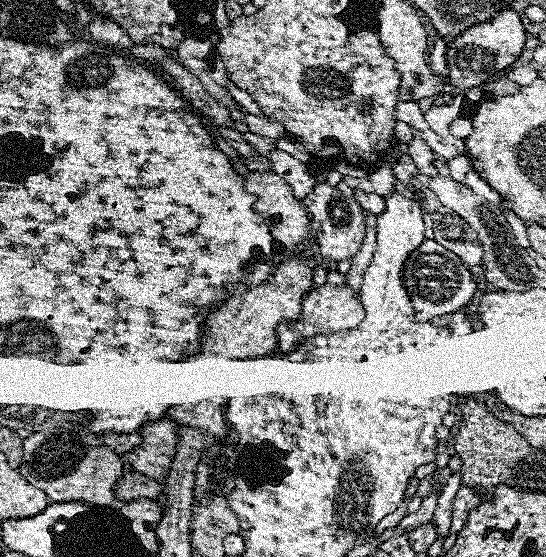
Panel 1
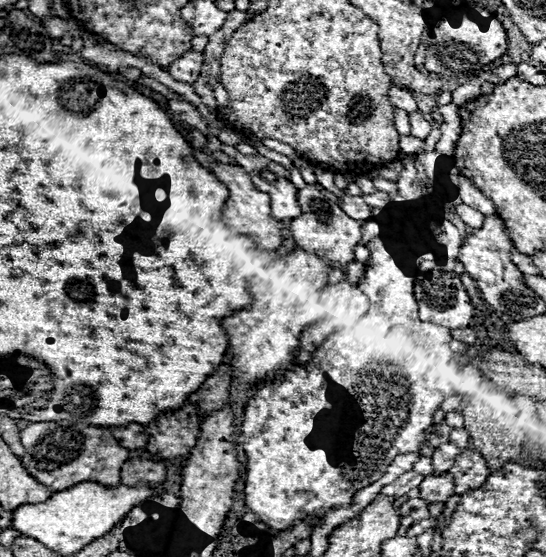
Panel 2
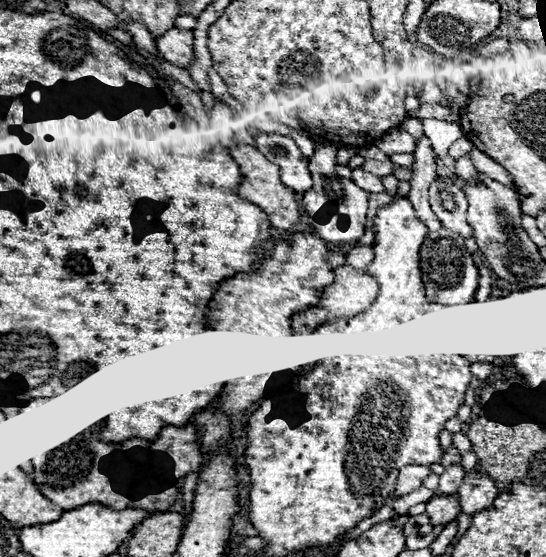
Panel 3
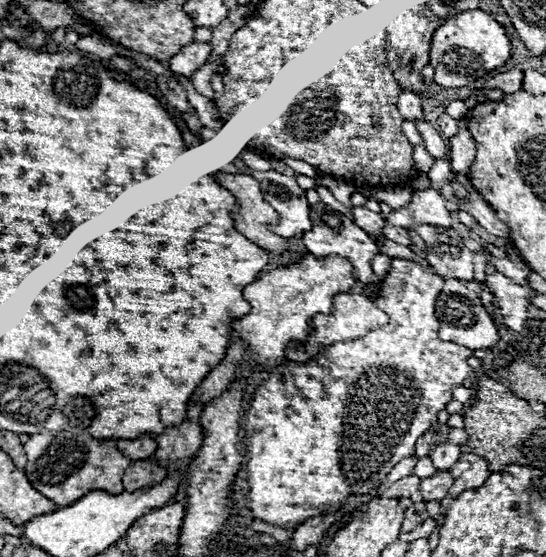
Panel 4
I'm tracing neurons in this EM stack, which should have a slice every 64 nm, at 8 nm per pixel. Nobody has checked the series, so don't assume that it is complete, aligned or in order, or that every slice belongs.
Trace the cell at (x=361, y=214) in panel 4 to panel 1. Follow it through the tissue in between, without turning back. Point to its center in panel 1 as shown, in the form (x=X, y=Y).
(x=374, y=203)

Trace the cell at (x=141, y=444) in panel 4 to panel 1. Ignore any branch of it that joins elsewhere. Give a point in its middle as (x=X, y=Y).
(x=122, y=443)

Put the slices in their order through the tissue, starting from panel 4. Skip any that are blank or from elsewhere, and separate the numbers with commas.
4, 2, 3, 1

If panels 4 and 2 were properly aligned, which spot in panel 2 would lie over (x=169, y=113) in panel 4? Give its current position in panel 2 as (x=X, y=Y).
(x=170, y=118)

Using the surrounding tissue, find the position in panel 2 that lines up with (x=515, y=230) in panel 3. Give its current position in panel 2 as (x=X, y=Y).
(x=508, y=262)

